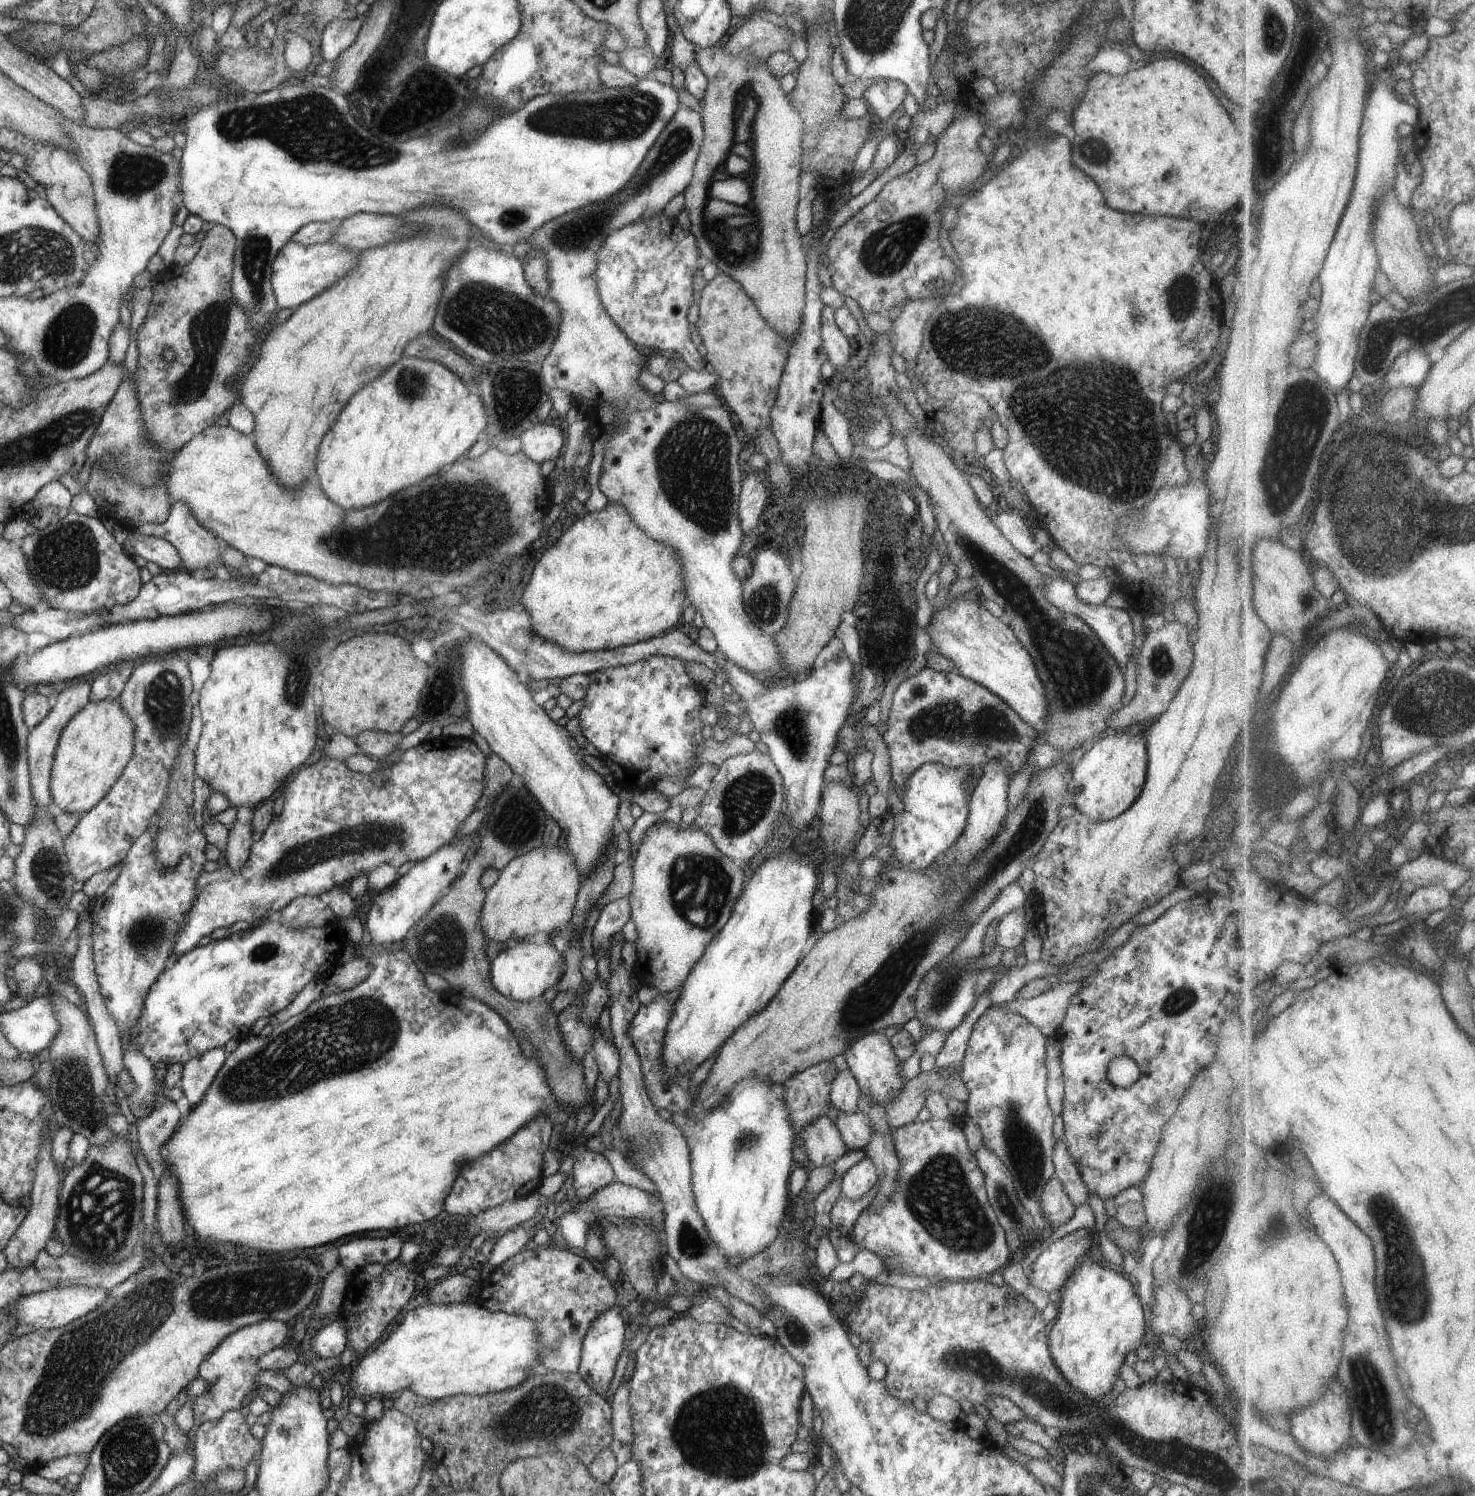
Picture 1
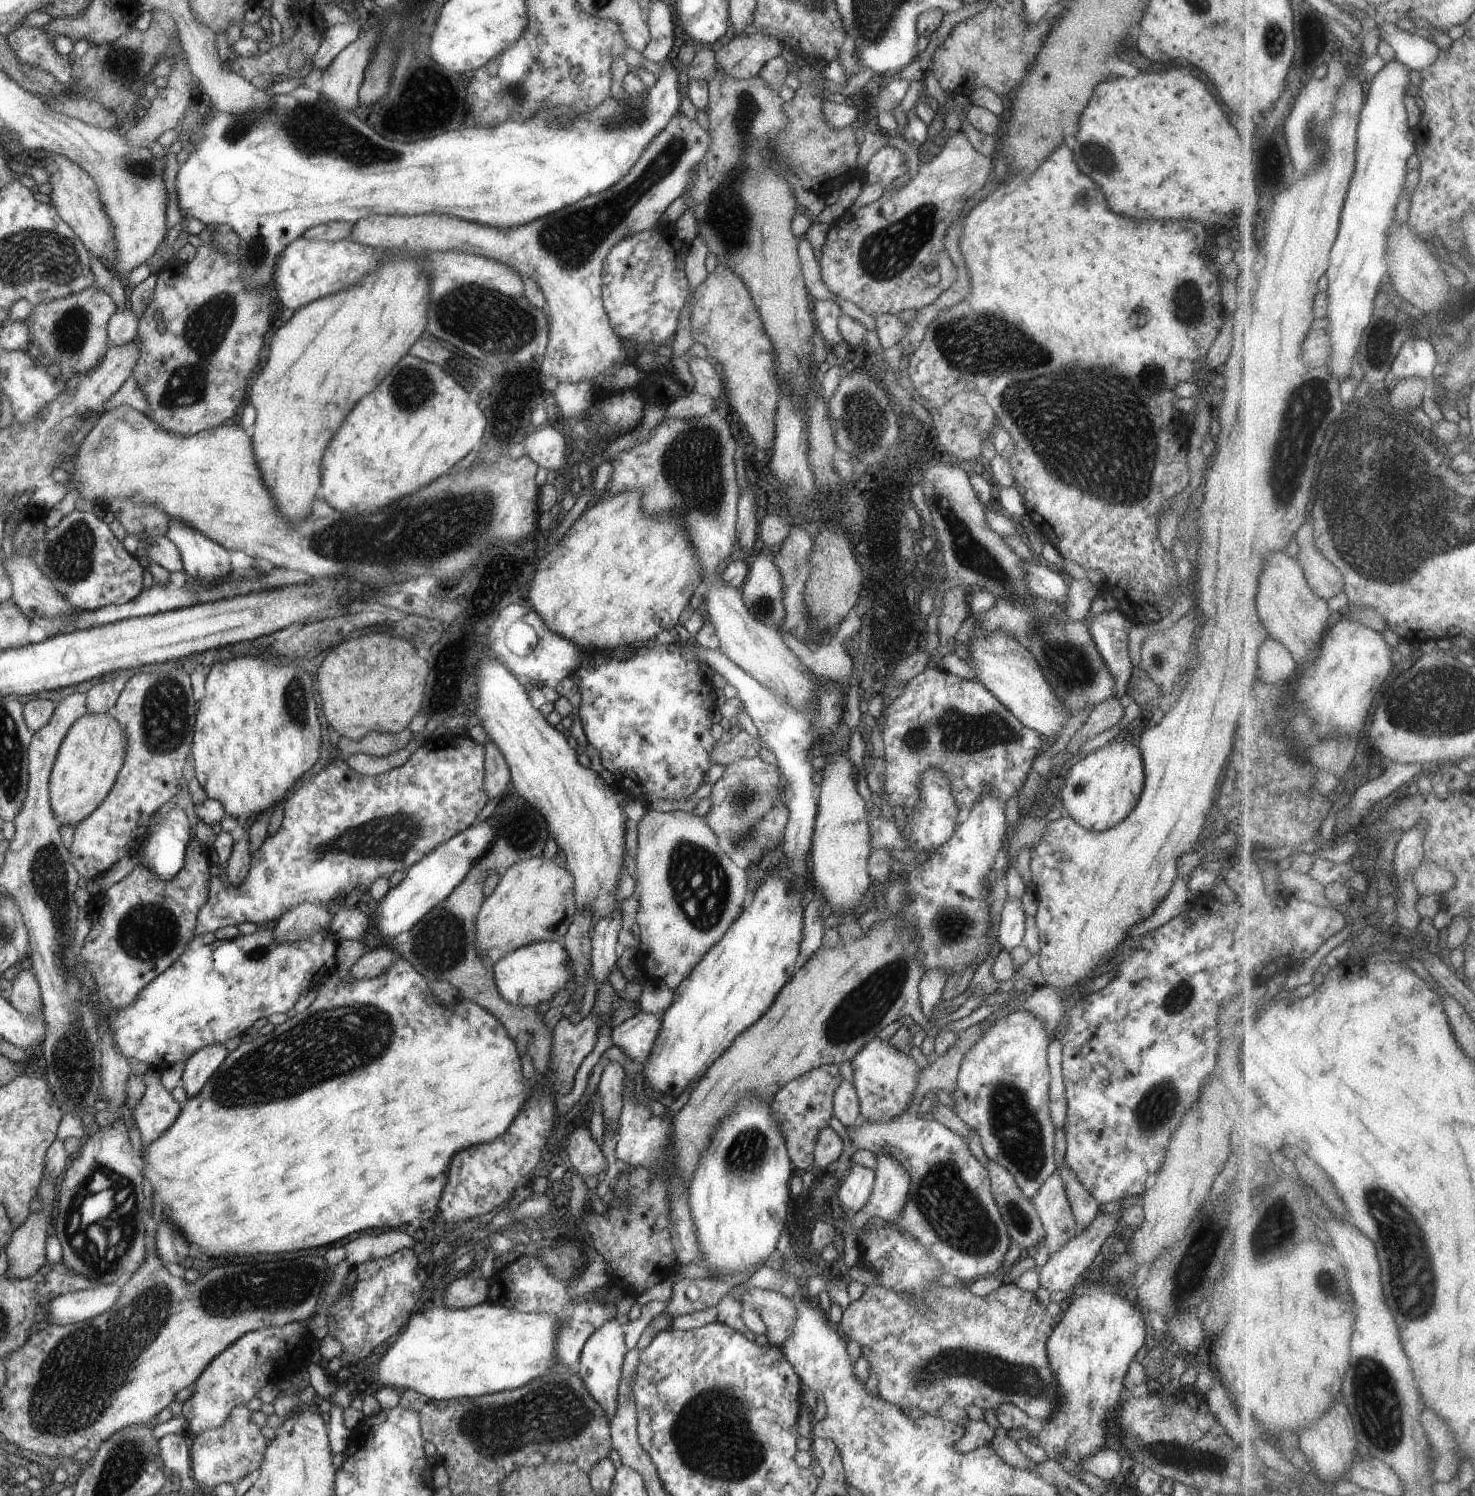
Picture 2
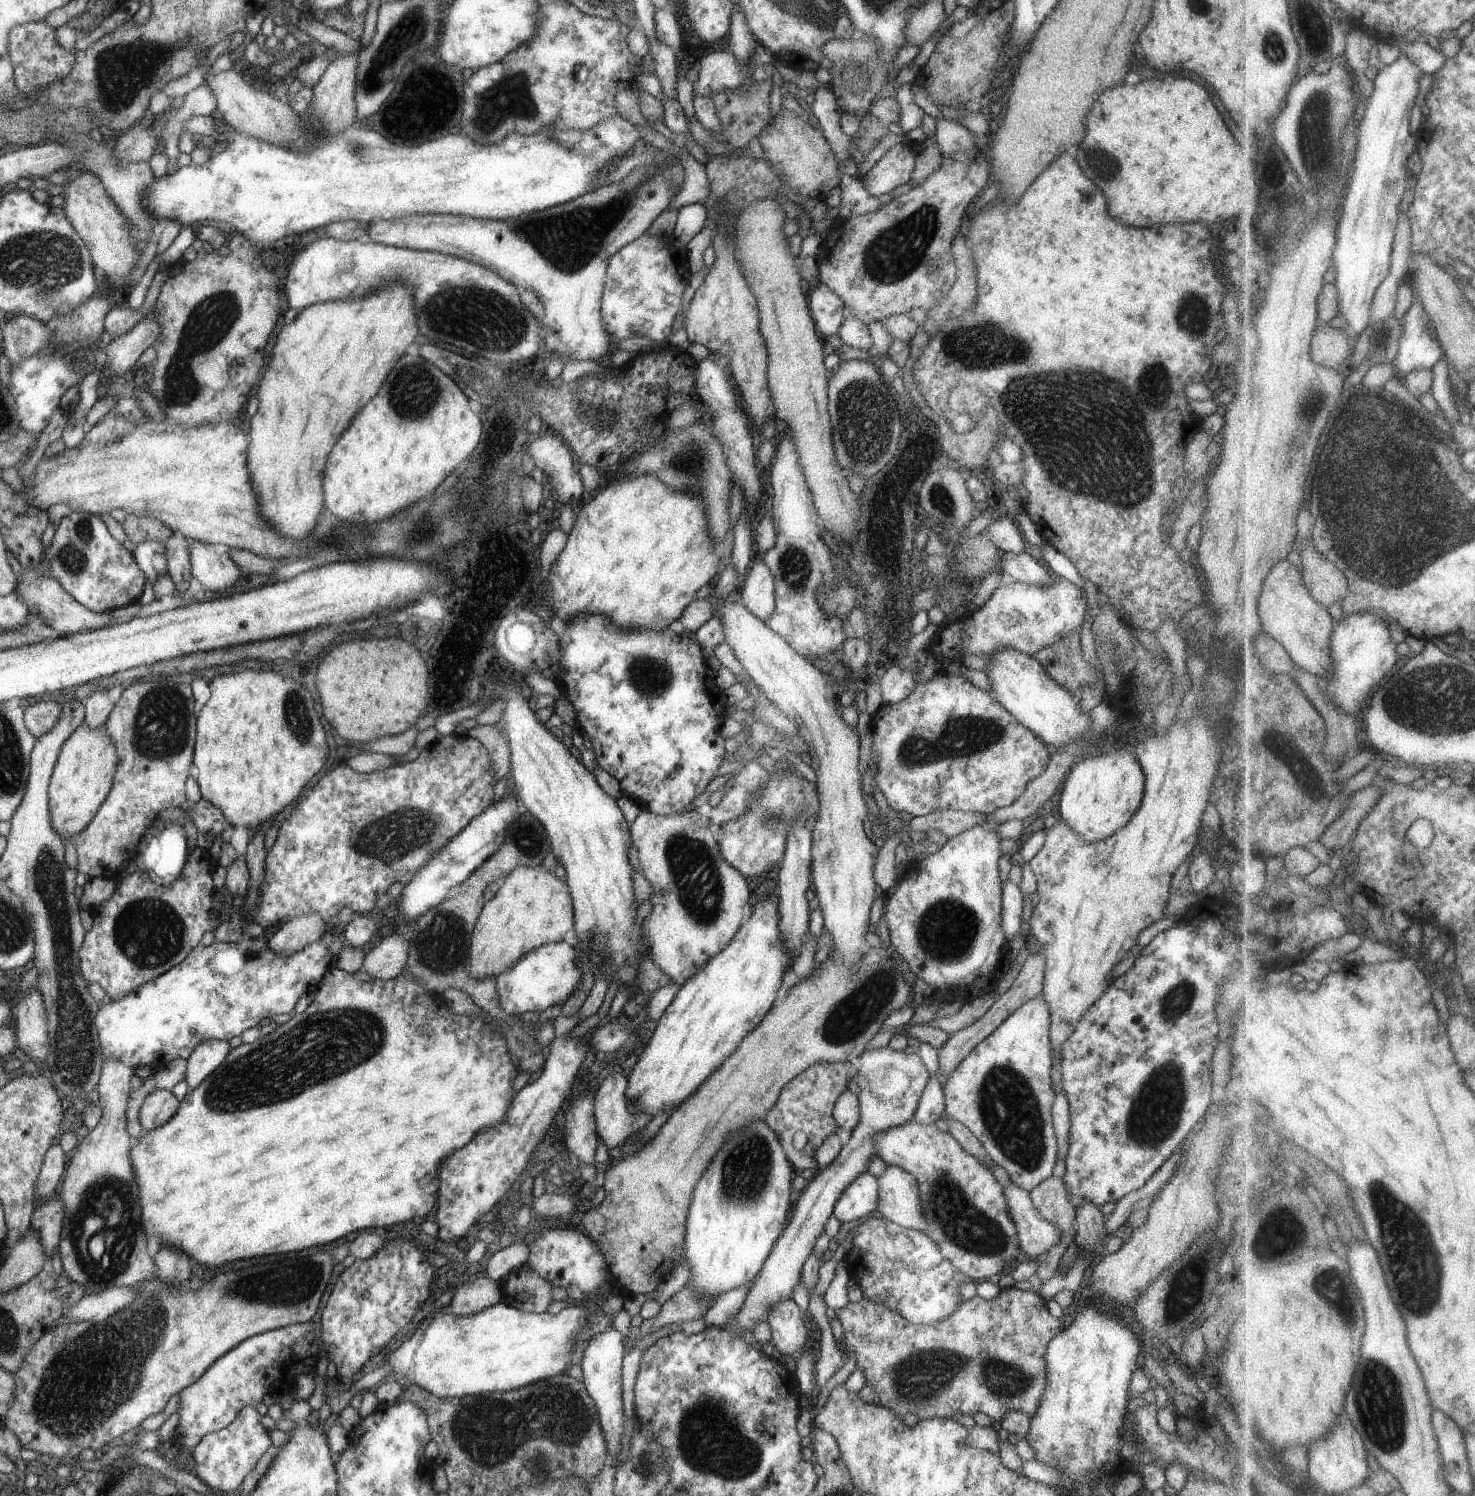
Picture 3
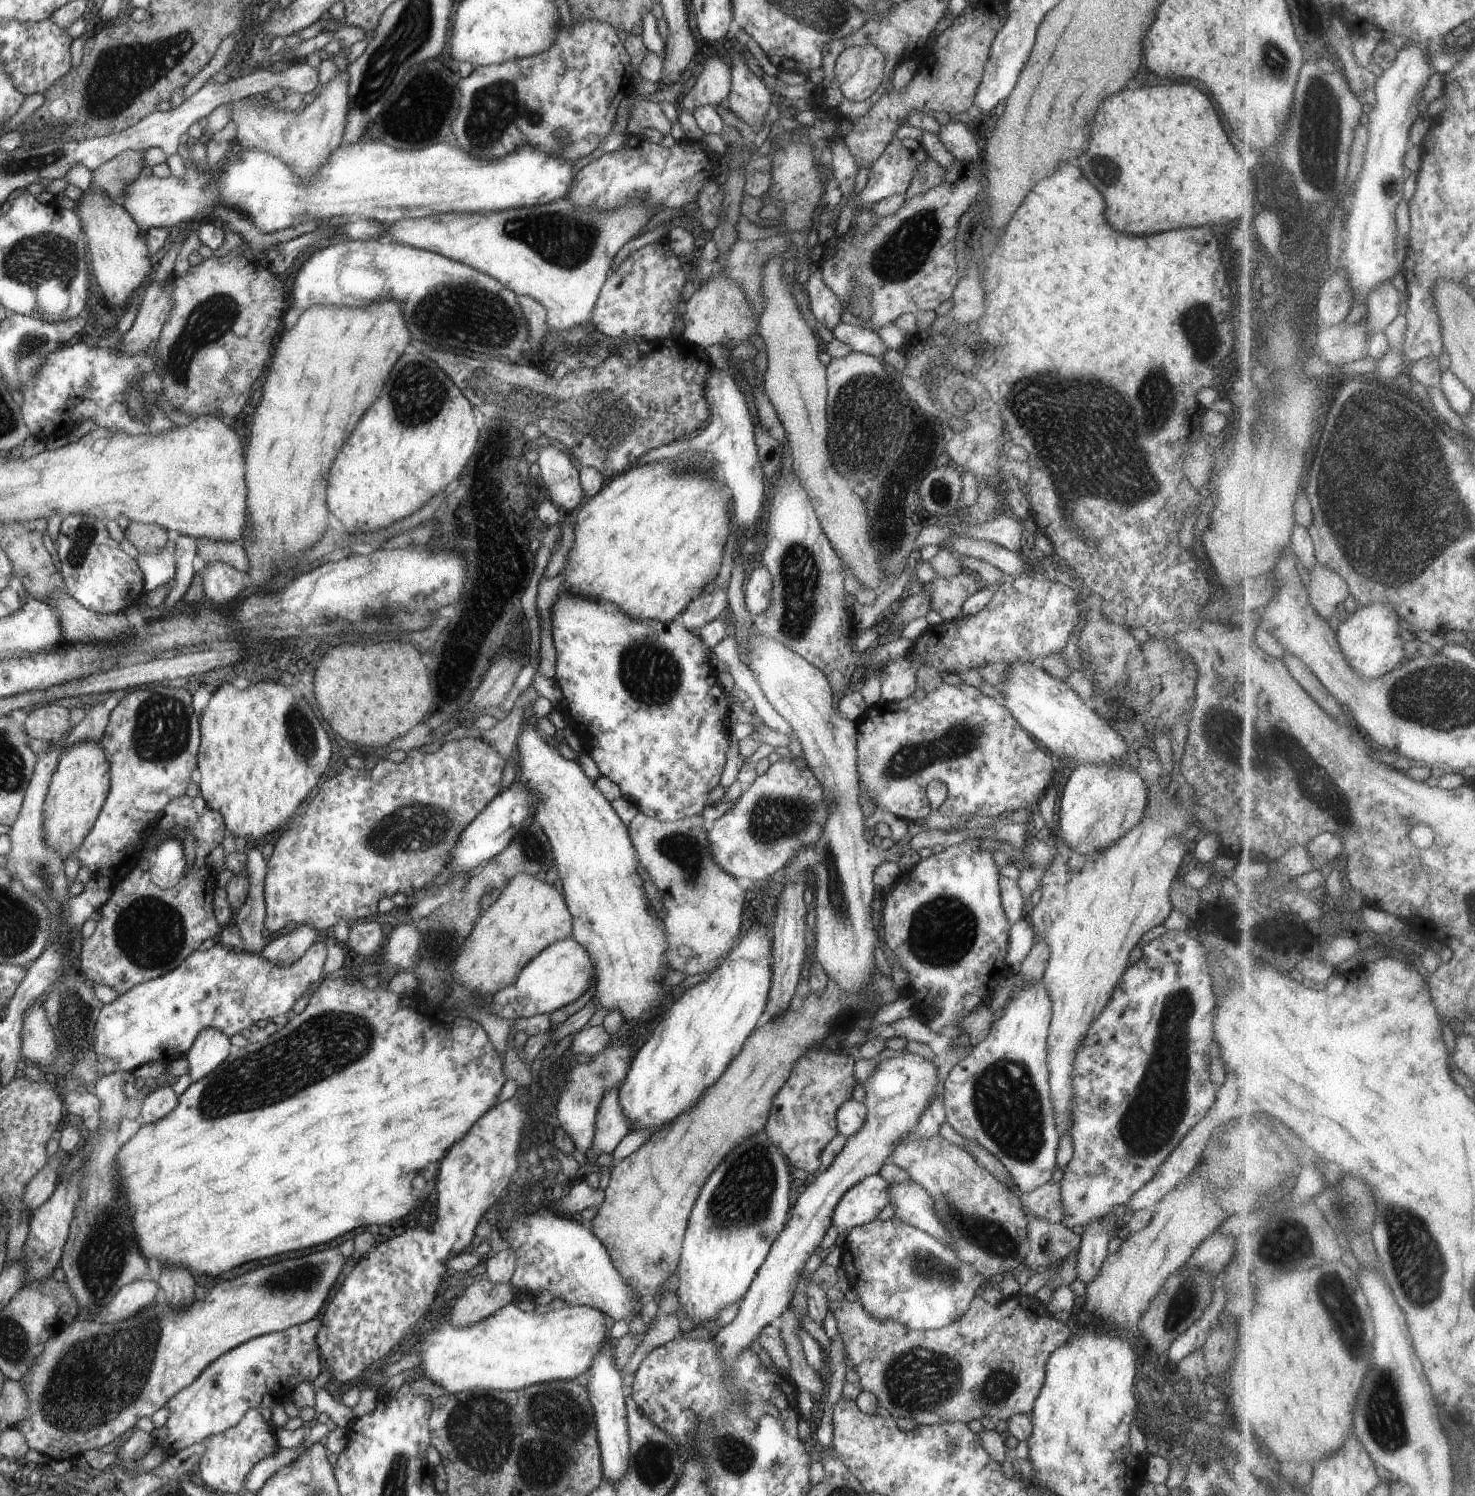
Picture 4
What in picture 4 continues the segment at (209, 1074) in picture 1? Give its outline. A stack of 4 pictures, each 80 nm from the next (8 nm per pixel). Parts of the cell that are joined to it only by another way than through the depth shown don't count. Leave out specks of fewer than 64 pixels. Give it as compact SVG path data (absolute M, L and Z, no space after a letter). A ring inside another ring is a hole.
M214 1029L202 1030L186 1054L192 1082L208 1076L232 1051L227 1034Z

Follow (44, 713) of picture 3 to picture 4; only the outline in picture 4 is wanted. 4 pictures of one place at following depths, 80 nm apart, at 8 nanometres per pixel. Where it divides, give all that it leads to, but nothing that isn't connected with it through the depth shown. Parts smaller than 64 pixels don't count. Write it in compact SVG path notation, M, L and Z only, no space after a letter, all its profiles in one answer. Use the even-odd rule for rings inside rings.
M54 703L37 706L23 716L24 730L32 738L56 743L73 728L70 713L68 708Z

